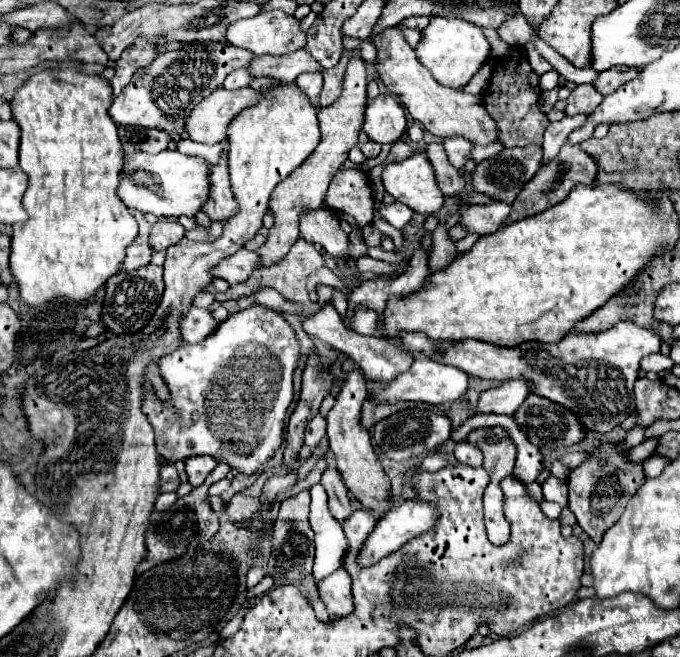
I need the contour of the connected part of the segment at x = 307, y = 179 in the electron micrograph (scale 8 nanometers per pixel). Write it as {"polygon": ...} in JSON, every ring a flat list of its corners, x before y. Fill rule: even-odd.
{"polygon":[[360,48,350,50,350,54,352,54,352,58,346,66,342,94,338,96,338,100,334,104,318,110,320,112,318,122,320,122,320,134,322,134,320,144,316,146,314,154,308,158,308,162,304,162,304,166,300,166,300,170,296,170,296,174,290,174,284,182,280,182,280,186,276,186,276,194,272,196,274,226,270,228,266,244,256,250,264,258,264,262,262,262,264,266,278,262,284,254,288,254,290,246,300,238,300,218,306,212,314,212,324,206,324,196,326,196,330,180,342,168,342,164,348,160,350,148,354,148,358,144,364,108,368,102,368,94,366,94,368,80,366,80,366,62,360,56]]}

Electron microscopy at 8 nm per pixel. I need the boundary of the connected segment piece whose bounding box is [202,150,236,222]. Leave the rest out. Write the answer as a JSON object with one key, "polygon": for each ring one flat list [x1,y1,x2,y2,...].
{"polygon":[[228,150,222,152,218,164,210,166,210,172,208,172,210,196,202,208,212,220,220,220,220,222,224,222,224,218,228,218,228,214,232,214,232,210,236,210,236,202,234,202,232,190,230,190,226,162,228,162]]}

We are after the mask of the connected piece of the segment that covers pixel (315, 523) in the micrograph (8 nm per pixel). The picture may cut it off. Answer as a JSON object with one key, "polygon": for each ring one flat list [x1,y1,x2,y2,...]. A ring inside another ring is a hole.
{"polygon":[[314,484,310,488,312,504,310,504,310,526,314,530,316,542,316,560,314,560,314,580,326,578,334,570,342,566,344,554,348,550,348,542,344,538,340,522,332,518,328,510,328,496,324,494,322,484]]}

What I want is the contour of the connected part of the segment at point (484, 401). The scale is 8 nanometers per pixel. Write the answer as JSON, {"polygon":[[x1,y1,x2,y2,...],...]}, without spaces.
{"polygon":[[508,380,502,386,480,394,478,412,494,412,494,414,512,416,520,408,520,404,526,400,528,394,530,394,528,380]]}

